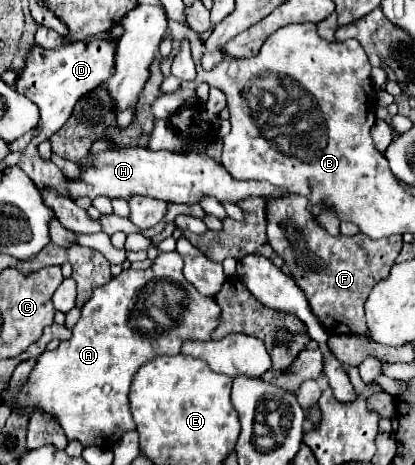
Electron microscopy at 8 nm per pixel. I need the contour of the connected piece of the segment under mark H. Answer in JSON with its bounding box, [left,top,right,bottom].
[68,149,286,203]

